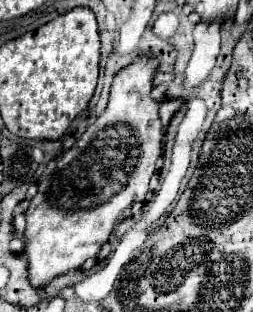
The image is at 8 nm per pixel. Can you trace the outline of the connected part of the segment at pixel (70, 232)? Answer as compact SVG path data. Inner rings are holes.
M140 55L120 73L116 73L110 87L110 101L104 113L96 119L94 125L86 129L86 133L74 143L74 147L60 155L54 171L40 179L38 193L32 197L26 211L28 227L24 231L24 237L28 241L24 253L30 263L30 283L34 287L42 287L58 275L80 269L86 259L96 257L100 247L108 241L112 229L130 215L134 201L142 201L140 197L148 193L148 183L156 173L156 161L162 153L162 141L166 133L158 115L160 101L150 95L154 89L156 69L156 57Z

